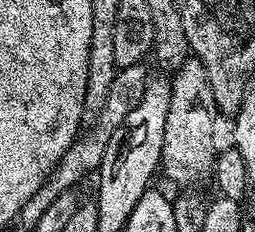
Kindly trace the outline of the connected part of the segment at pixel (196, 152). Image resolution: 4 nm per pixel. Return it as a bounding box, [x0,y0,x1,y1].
[161,57,218,188]

